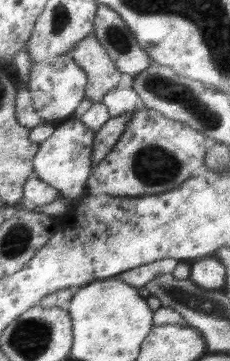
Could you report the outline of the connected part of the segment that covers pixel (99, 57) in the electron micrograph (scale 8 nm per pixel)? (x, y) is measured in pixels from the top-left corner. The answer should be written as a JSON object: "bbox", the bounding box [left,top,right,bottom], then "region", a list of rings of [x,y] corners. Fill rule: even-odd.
{"bbox":[74,32,125,104],"region":[[[92,32],[74,48],[74,59],[84,72],[88,73],[87,97],[92,104],[102,102],[102,97],[114,89],[125,76],[112,62],[107,49],[101,45]]]}

